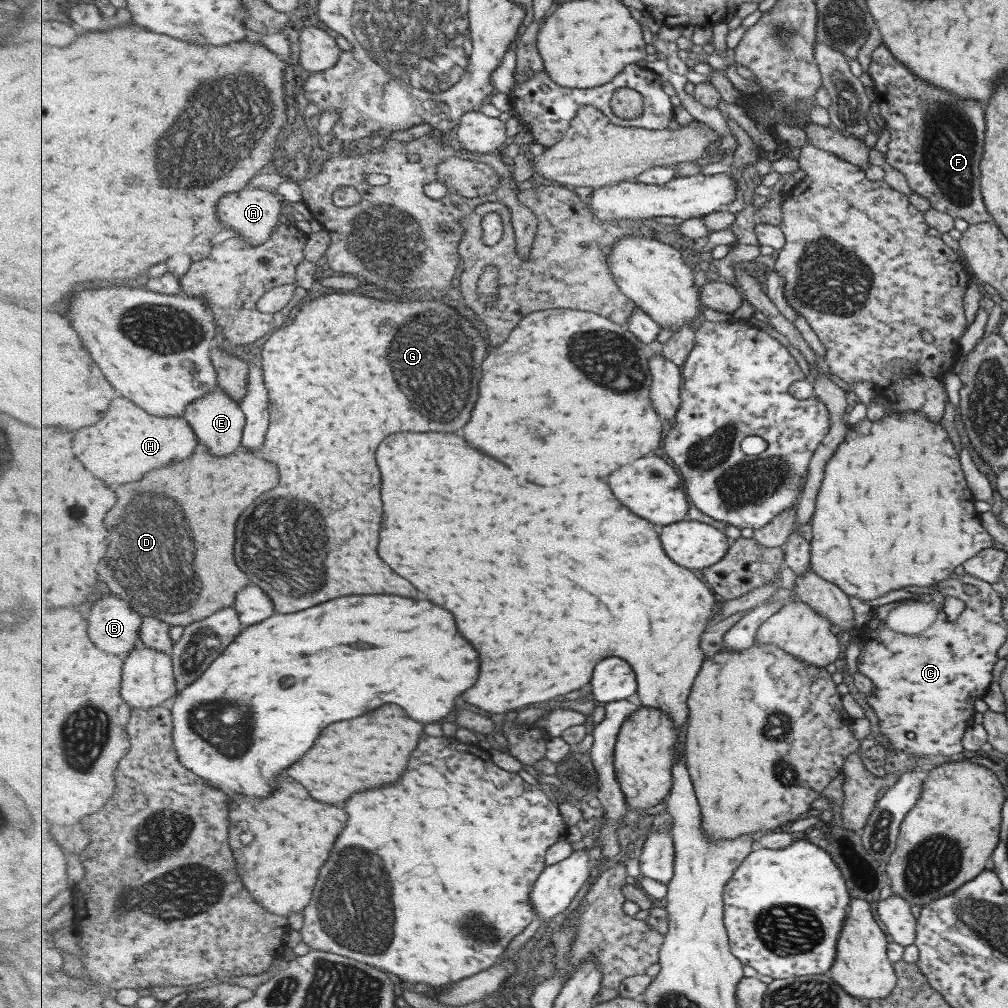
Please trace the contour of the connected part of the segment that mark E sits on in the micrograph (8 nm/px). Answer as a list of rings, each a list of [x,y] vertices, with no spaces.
[[[218,387],[215,393],[191,403],[185,418],[193,426],[195,434],[199,436],[199,445],[205,446],[211,455],[229,456],[241,446],[246,415],[242,412],[242,406],[233,401],[222,388]]]

